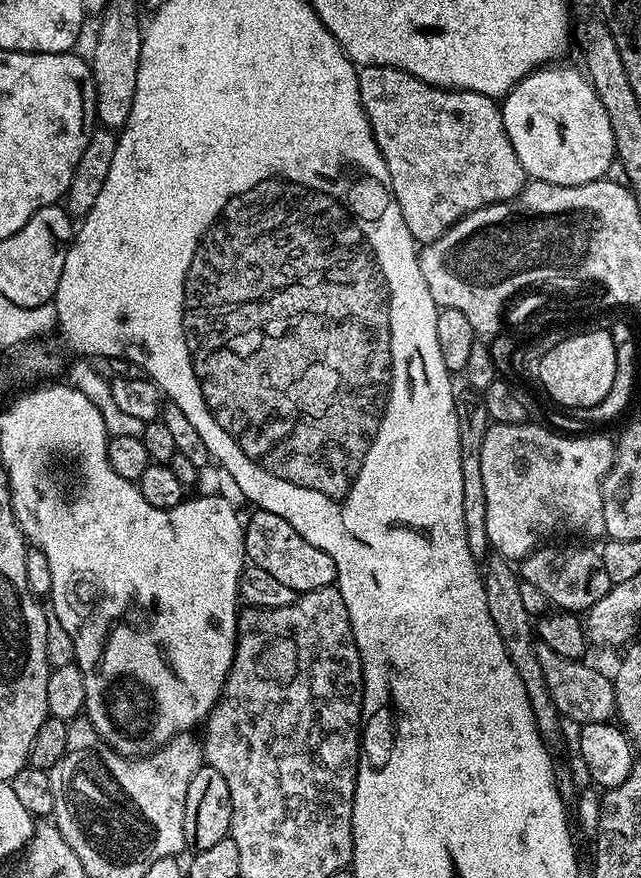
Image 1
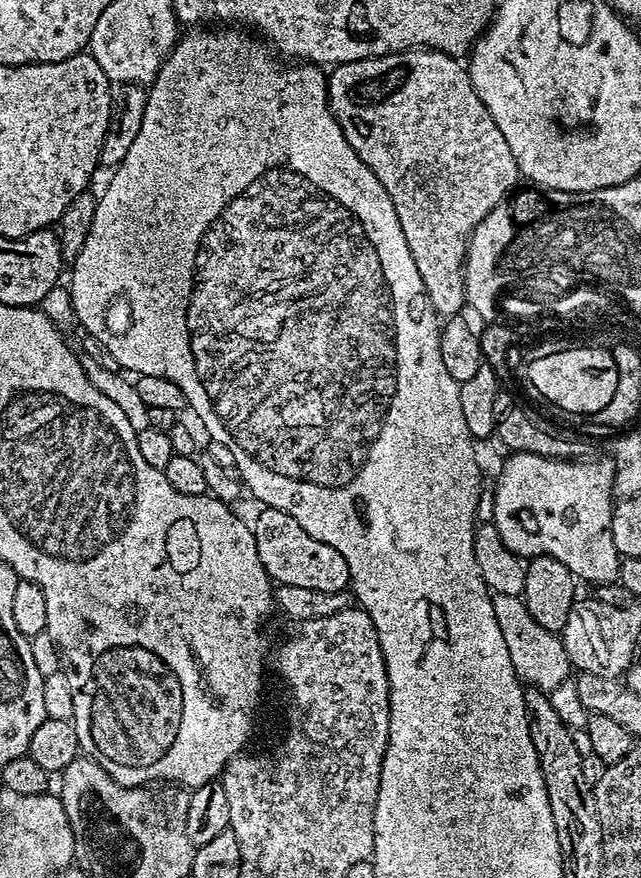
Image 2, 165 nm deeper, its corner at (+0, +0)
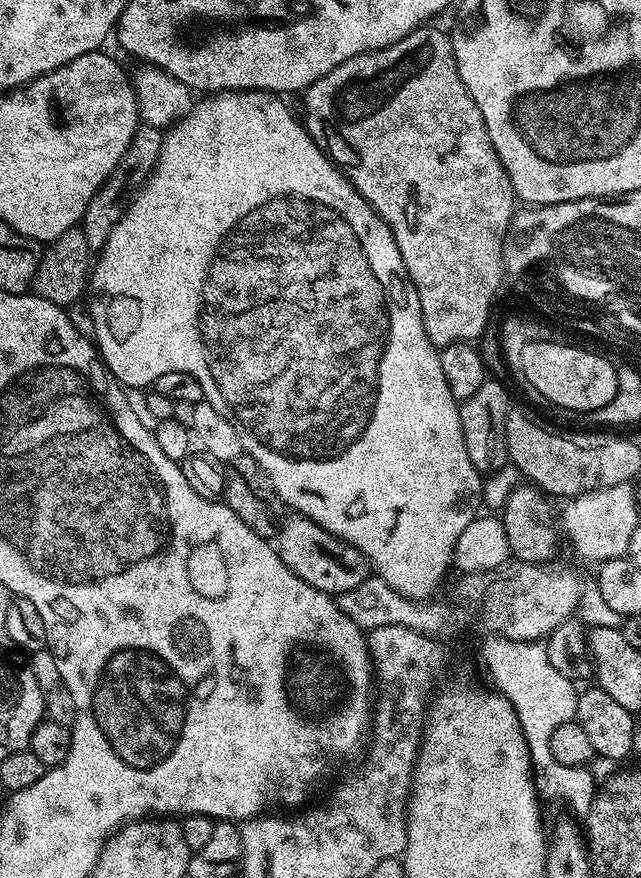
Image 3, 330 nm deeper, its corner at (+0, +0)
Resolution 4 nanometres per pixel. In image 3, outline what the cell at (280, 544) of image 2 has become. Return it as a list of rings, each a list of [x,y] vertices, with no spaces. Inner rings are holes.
[[[292,514],[281,523],[280,532],[274,538],[274,547],[282,562],[302,582],[314,586],[314,590],[327,592],[335,598],[346,590],[354,590],[354,586],[362,586],[362,582],[370,575],[368,559],[352,544],[345,544],[334,534],[330,534],[320,524],[316,524],[309,516]]]

